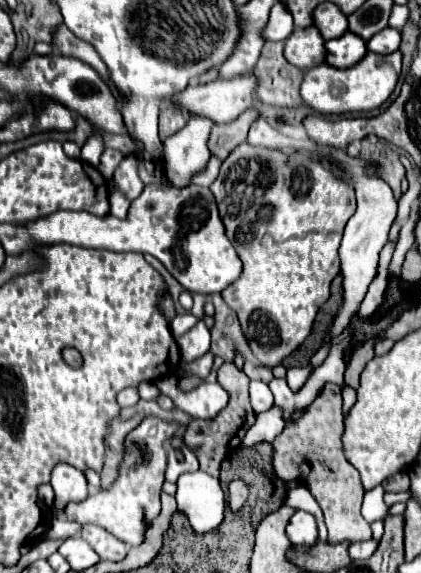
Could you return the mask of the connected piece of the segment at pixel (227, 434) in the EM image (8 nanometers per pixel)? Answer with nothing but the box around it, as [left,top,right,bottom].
[184,363,256,478]

